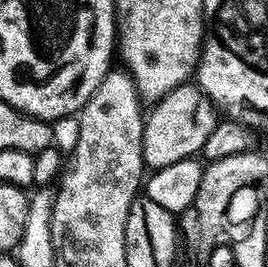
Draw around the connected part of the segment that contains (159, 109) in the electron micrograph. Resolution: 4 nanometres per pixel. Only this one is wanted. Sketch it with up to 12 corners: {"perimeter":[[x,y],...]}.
{"perimeter":[[179,84],[144,118],[144,167],[203,153],[216,105]]}

